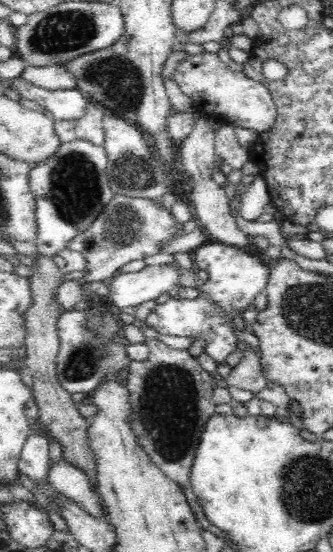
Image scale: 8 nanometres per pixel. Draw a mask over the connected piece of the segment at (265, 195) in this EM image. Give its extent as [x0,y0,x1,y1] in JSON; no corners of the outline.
[239,174,271,222]

